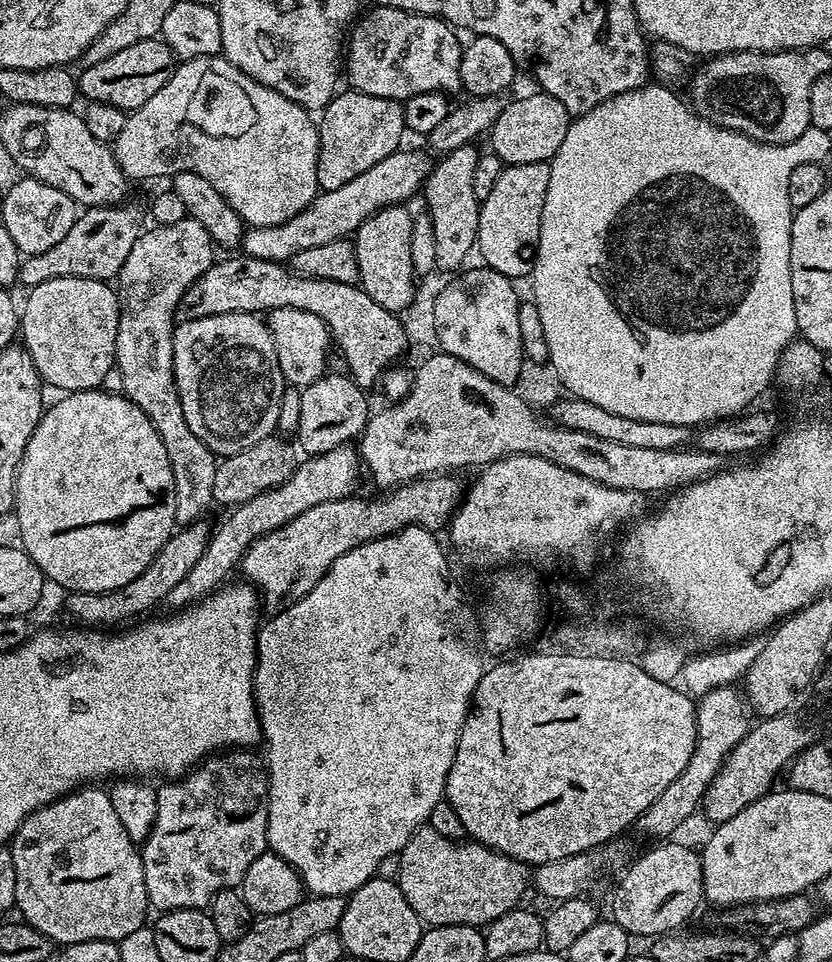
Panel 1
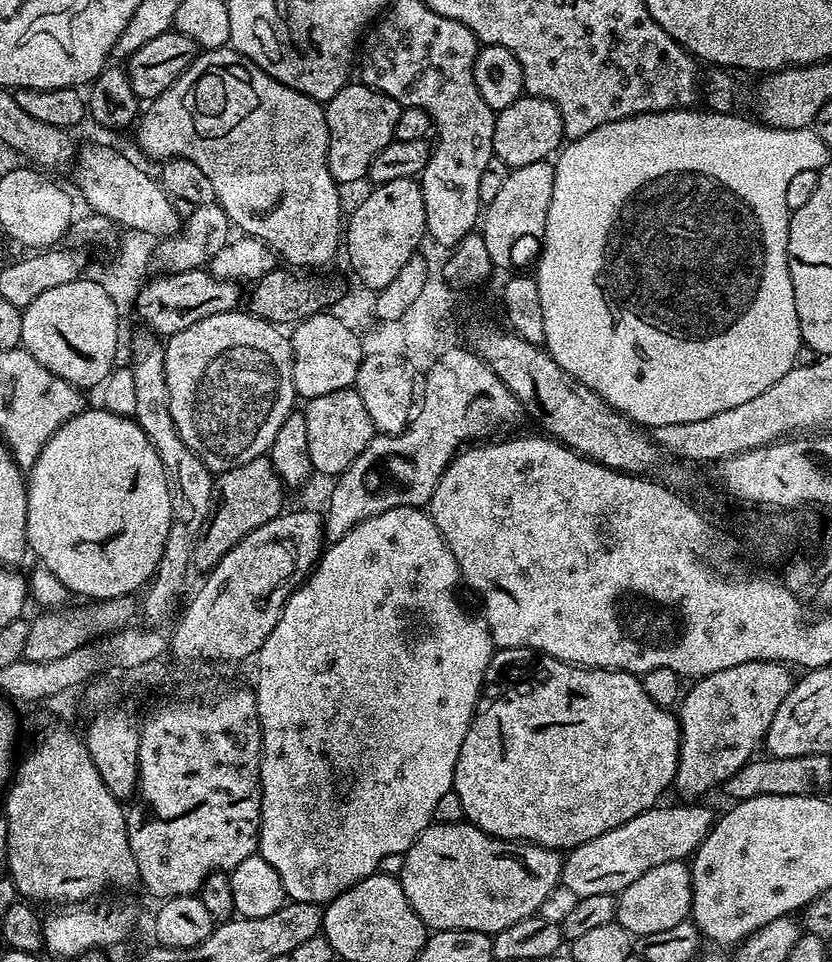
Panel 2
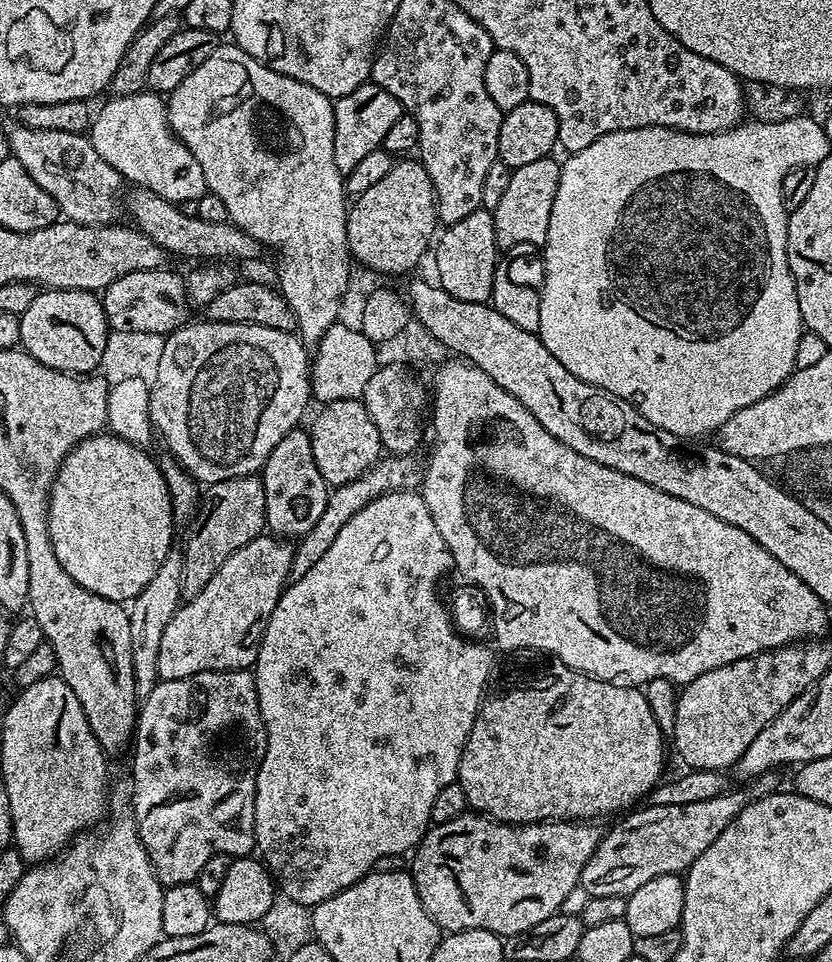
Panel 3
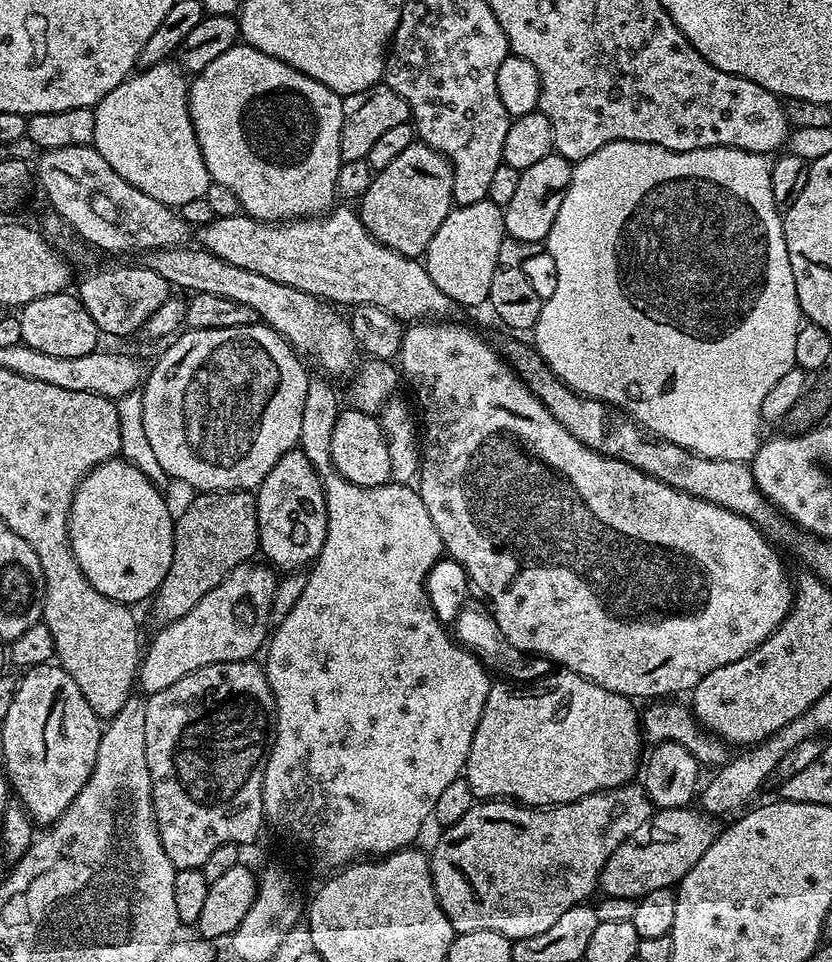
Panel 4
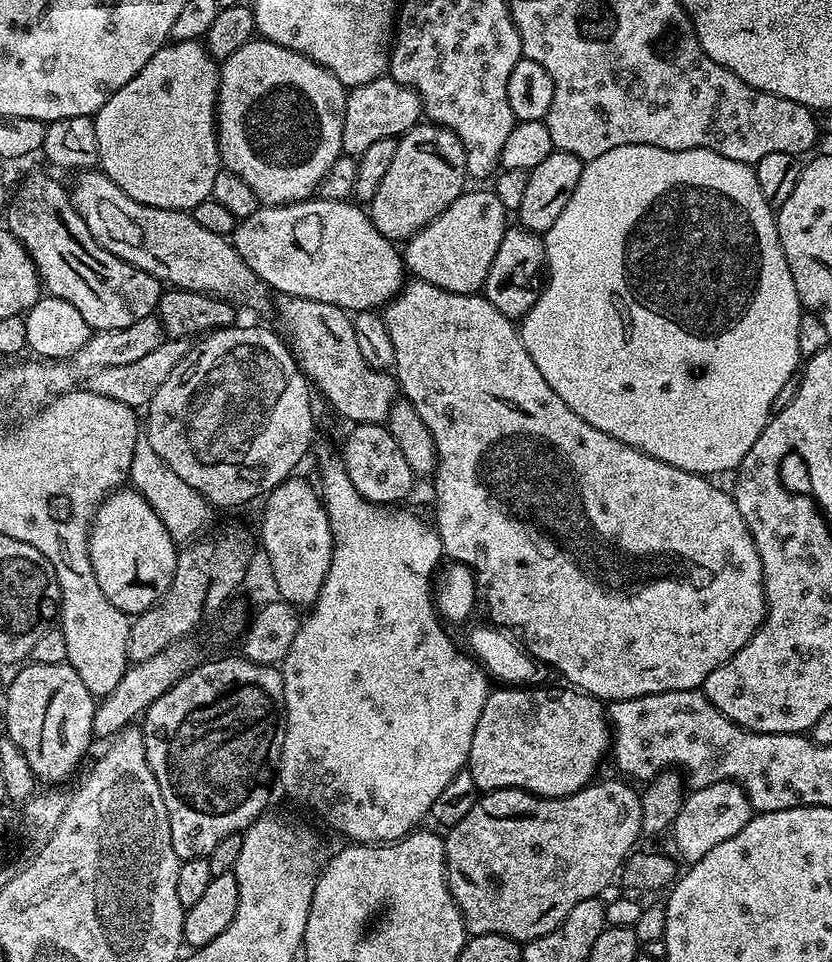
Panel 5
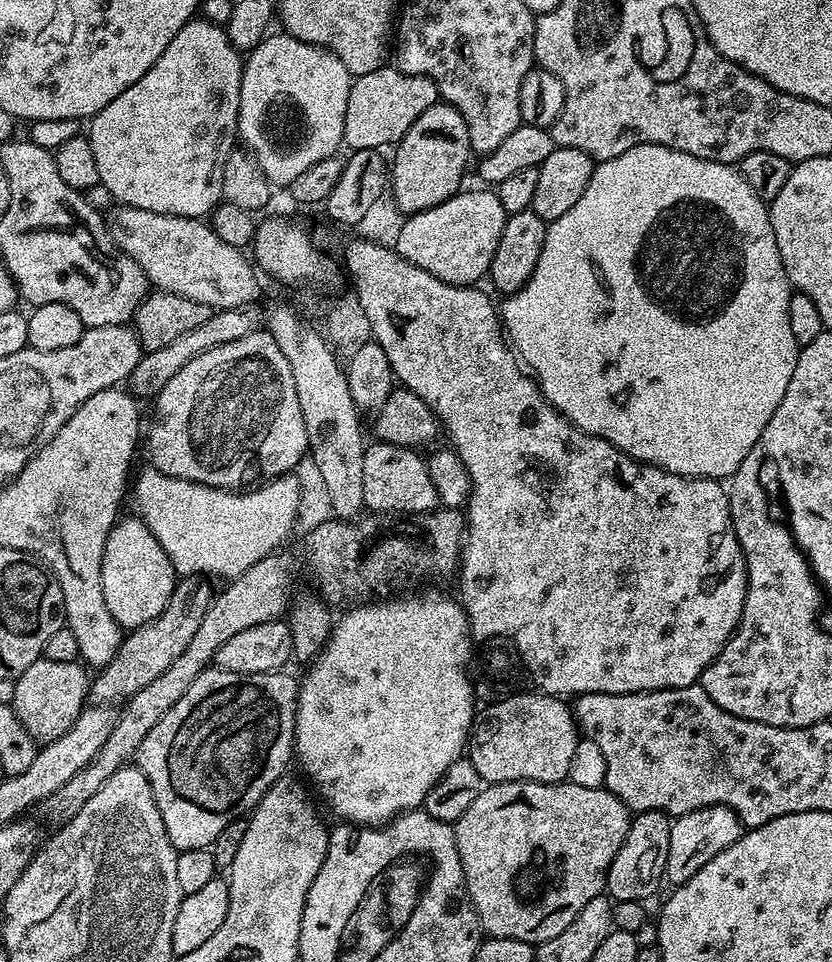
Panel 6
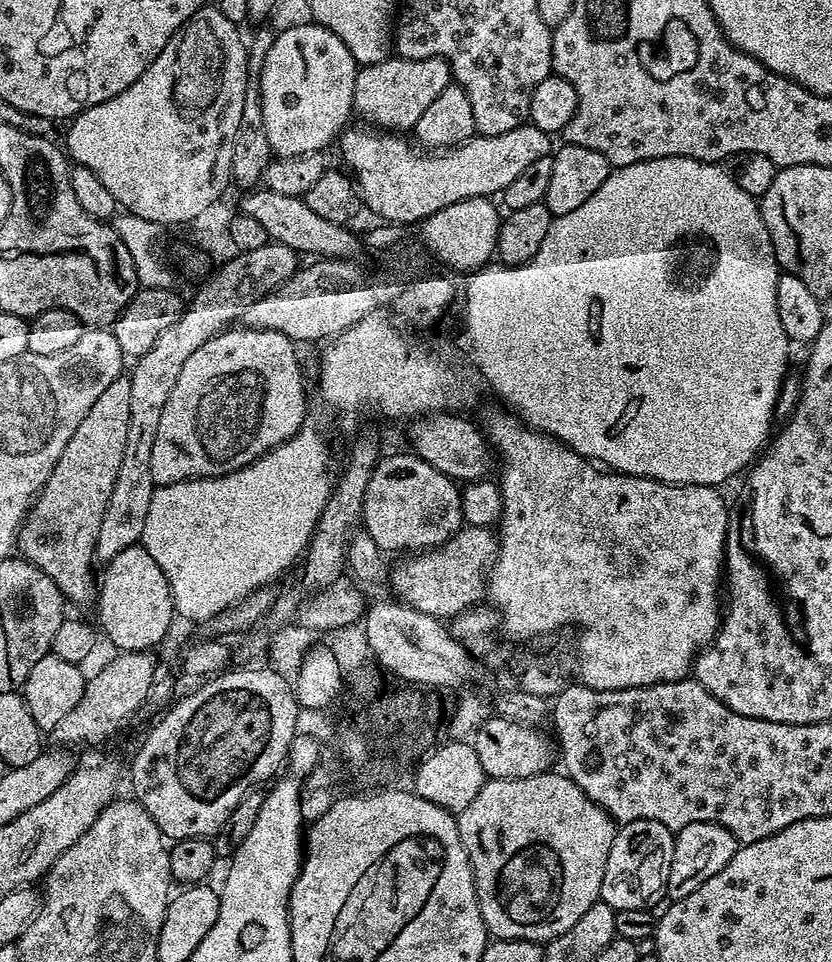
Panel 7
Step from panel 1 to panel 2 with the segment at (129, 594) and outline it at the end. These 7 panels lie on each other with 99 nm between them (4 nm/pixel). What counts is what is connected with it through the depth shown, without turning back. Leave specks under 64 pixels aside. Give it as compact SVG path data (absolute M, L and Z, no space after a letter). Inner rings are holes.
M135 595L119 596L109 600L80 602L73 612L60 611L64 610L44 610L41 611L41 616L31 617L24 659L32 663L54 662L55 659L64 658L66 654L78 650L83 644L120 632L133 623L132 615L135 612L137 615L138 600Z

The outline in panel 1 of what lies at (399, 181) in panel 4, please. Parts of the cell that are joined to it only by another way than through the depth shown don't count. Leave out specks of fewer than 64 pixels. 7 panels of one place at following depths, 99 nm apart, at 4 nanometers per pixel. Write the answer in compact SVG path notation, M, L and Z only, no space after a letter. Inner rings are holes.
M392 204L389 208L383 208L375 212L362 226L354 233L354 247L356 250L356 261L358 262L358 284L364 289L378 306L386 310L401 314L410 306L415 298L418 277L414 266L410 262L410 234L412 233L413 213L407 212L407 207Z

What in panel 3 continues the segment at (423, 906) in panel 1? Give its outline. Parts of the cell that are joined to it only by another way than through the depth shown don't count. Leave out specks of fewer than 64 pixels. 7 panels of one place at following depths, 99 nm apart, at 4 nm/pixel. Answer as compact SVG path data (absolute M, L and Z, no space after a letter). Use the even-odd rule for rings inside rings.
M469 810L463 816L454 818L450 822L432 824L429 827L411 853L410 875L418 890L418 898L422 898L422 906L426 906L426 914L430 914L430 918L434 918L434 922L445 933L477 928L478 930L490 930L502 938L522 934L522 930L530 930L530 926L538 926L538 922L546 922L546 918L557 915L563 909L560 907L571 898L572 891L580 888L582 866L586 866L586 862L590 860L590 854L594 854L602 835L601 829L596 829L594 825L595 823L592 822L575 820L541 820L539 824L507 824L501 820L494 820L491 816Z

